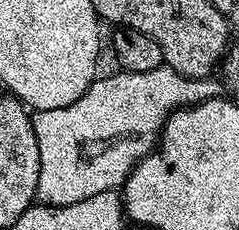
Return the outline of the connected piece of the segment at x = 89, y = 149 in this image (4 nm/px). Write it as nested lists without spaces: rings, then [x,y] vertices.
[[[163,67],[156,71],[139,73],[115,72],[115,77],[99,76],[68,107],[40,109],[33,114],[36,143],[40,147],[40,179],[38,180],[37,200],[43,205],[66,205],[79,203],[100,192],[121,190],[130,178],[130,172],[138,166],[149,153],[153,153],[166,120],[176,110],[199,105],[215,96],[213,80],[185,77],[176,70]]]

